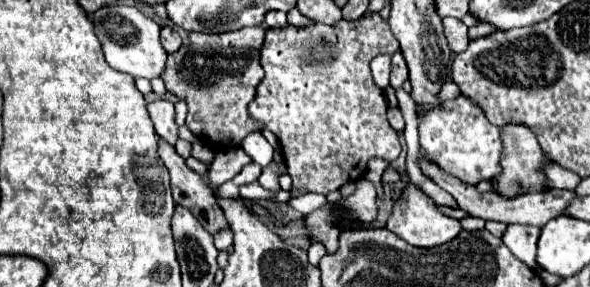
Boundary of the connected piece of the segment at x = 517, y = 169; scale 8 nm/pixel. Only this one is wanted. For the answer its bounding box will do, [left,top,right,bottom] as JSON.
[492,123,552,199]

